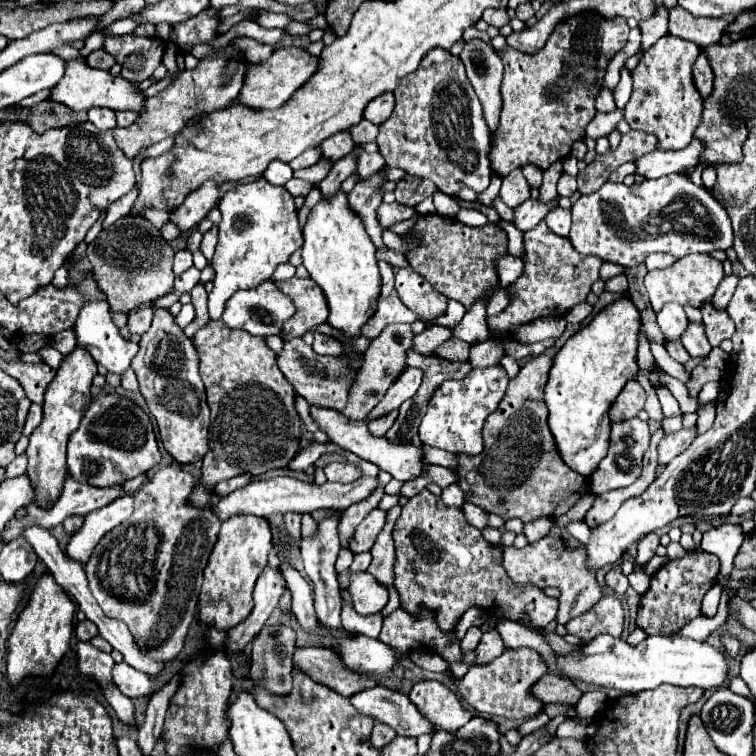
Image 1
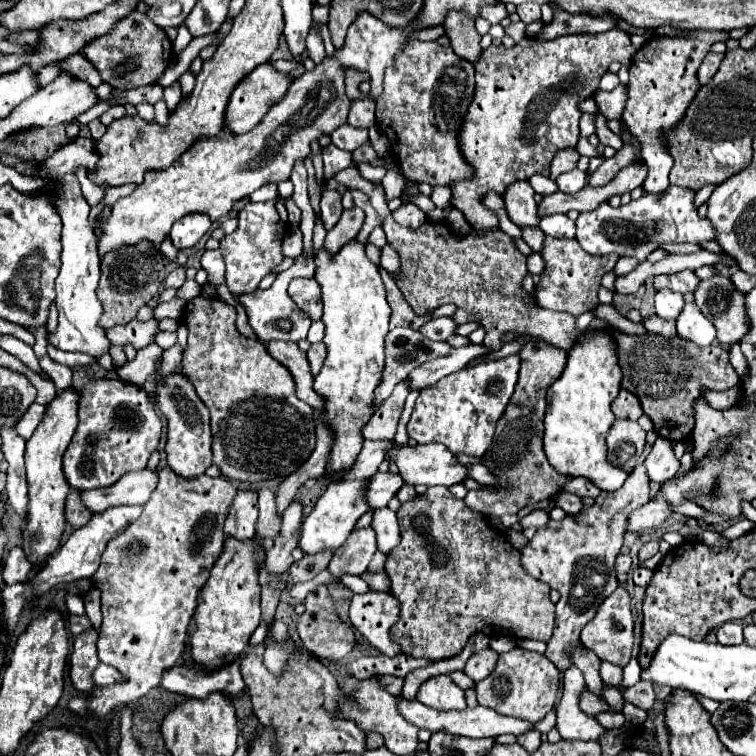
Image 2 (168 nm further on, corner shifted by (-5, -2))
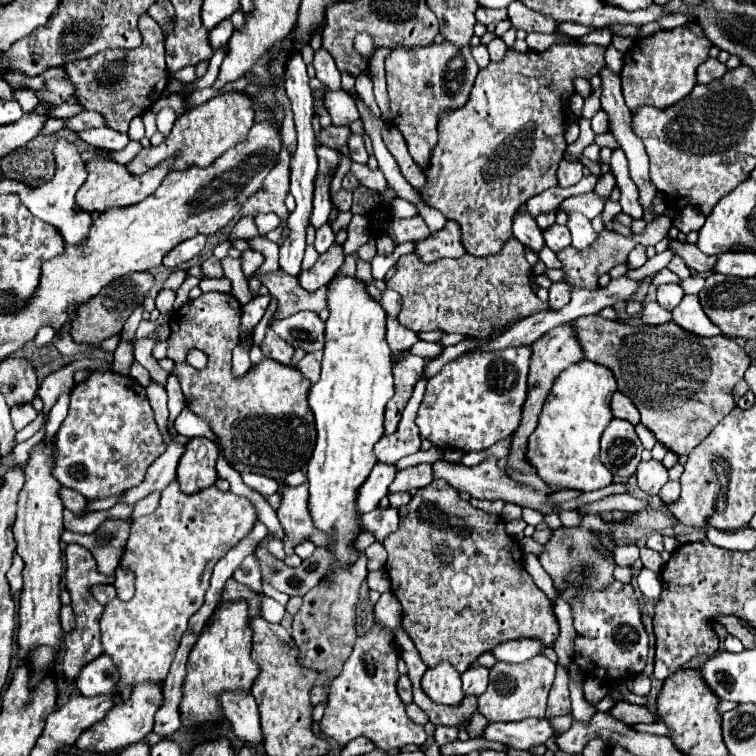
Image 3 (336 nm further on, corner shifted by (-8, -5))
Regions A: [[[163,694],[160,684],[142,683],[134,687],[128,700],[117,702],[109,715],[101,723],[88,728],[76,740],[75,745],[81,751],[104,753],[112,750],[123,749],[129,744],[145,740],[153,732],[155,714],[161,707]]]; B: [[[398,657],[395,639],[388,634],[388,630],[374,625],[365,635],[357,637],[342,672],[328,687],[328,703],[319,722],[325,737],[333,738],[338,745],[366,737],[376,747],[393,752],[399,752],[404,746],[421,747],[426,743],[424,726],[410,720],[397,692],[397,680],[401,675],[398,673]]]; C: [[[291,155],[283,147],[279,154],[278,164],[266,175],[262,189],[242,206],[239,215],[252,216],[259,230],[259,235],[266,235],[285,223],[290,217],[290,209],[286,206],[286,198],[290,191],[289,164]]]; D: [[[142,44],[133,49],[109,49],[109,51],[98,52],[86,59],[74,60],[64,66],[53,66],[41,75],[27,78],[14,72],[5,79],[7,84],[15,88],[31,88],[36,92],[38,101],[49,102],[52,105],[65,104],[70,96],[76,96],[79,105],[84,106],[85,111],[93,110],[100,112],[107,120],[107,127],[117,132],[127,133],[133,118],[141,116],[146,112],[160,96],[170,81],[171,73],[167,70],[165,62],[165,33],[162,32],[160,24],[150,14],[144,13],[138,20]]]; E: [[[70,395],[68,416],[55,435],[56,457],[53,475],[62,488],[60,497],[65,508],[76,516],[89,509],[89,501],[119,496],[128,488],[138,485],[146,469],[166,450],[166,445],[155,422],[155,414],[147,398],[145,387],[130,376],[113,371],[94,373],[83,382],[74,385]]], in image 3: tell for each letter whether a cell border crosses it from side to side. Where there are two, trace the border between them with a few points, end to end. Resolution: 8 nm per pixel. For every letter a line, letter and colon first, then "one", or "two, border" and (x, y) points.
A: one
B: one
C: two, border (254, 217), (258, 213), (272, 211), (281, 222)
D: two, border (64, 66), (69, 79), (76, 86), (76, 95)
E: two, border (63, 487), (70, 487), (78, 491), (88, 501)

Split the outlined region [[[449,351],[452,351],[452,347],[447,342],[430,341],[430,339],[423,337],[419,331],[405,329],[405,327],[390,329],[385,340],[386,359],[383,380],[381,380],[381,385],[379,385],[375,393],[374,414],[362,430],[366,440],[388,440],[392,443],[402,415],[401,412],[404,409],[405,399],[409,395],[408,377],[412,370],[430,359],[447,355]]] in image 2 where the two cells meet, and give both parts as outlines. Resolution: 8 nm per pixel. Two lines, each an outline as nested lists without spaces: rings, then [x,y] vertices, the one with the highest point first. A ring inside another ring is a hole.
[[[397,327],[390,329],[385,340],[386,359],[383,370],[383,380],[375,393],[375,405],[391,395],[392,389],[408,378],[412,370],[430,359],[443,357],[452,351],[447,342],[430,341],[419,331]]]
[[[405,378],[392,389],[391,395],[376,407],[373,416],[367,425],[364,425],[362,432],[366,440],[388,440],[392,443],[407,395],[408,378]]]

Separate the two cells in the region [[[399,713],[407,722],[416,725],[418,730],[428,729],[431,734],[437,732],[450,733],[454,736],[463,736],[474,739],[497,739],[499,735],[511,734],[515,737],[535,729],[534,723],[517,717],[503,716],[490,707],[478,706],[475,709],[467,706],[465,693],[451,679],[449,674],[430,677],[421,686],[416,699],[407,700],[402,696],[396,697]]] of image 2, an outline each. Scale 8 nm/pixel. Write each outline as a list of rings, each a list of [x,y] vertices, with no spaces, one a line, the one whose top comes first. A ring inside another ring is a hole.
[[[449,674],[427,679],[419,686],[416,699],[438,711],[462,710],[467,707],[464,691],[452,681]]]
[[[402,696],[396,697],[396,699],[398,701],[399,713],[403,715],[403,718],[407,722],[416,725],[418,730],[428,729],[431,731],[431,734],[445,732],[454,736],[463,736],[474,739],[497,739],[499,735],[506,733],[519,737],[519,735],[527,733],[527,731],[535,729],[534,723],[530,723],[530,721],[517,717],[499,715],[499,713],[495,712],[490,707],[478,706],[475,707],[475,709],[470,709],[470,707],[467,706],[462,710],[438,711],[438,709],[427,707],[427,705],[424,705],[417,699],[407,700]]]

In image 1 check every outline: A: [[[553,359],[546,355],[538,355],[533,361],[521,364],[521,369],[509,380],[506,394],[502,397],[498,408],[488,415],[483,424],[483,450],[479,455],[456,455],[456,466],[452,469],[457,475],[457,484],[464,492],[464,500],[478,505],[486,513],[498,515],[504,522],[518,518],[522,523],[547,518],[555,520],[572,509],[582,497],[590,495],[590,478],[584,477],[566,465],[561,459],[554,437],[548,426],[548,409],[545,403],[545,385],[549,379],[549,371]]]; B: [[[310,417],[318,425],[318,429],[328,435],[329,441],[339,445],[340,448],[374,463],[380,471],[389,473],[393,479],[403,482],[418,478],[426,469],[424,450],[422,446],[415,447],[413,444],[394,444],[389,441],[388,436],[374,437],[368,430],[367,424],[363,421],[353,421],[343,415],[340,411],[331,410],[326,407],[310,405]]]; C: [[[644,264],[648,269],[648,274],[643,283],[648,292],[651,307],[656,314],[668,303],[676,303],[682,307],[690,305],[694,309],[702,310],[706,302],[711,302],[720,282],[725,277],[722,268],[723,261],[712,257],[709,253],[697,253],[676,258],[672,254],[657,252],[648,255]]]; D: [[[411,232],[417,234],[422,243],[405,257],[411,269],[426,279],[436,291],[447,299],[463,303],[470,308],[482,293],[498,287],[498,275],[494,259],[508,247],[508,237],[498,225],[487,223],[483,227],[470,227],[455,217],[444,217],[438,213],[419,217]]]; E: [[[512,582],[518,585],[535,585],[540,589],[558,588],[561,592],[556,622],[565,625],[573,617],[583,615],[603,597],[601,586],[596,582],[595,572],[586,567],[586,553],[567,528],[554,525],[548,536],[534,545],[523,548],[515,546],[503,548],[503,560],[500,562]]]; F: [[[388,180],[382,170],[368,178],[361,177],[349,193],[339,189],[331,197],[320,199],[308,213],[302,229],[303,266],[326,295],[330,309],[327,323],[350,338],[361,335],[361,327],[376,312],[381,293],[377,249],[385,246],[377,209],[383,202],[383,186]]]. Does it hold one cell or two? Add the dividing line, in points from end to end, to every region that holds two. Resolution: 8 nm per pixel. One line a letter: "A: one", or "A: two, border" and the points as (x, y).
A: one
B: one
C: two, border (677, 259), (668, 266), (648, 270)
D: one
E: one
F: two, border (348, 193), (346, 197), (350, 208), (365, 224), (365, 231), (377, 248)

